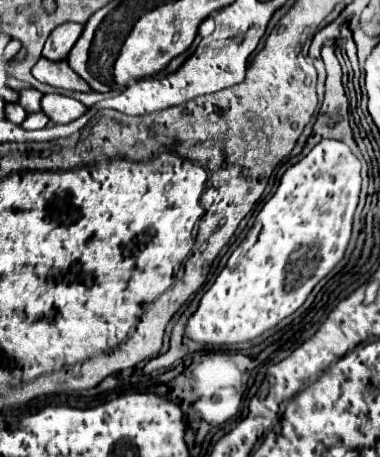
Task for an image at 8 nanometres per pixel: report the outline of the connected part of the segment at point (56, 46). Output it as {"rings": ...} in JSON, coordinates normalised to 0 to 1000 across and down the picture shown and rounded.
{"rings":[[[166,50],[161,59],[139,63],[139,77],[129,77],[118,103],[113,103],[113,125],[134,133],[161,133],[176,125],[187,103],[203,94],[208,77],[218,68],[218,55],[208,50]]]}

